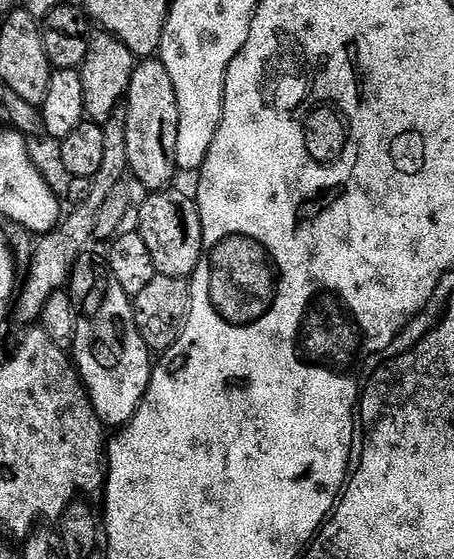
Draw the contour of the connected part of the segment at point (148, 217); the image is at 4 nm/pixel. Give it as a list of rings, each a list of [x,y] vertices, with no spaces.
[[[174,189],[156,190],[145,195],[147,198],[143,200],[142,207],[136,210],[136,233],[144,236],[144,244],[148,244],[157,273],[189,279],[200,264],[202,221],[197,201],[191,195],[189,198],[184,191]]]

